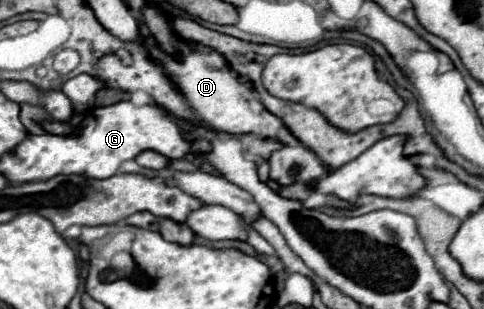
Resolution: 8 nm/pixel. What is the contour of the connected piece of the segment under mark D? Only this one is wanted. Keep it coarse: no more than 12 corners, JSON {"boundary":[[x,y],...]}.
{"boundary":[[216,51],[164,55],[214,129],[297,142]]}

